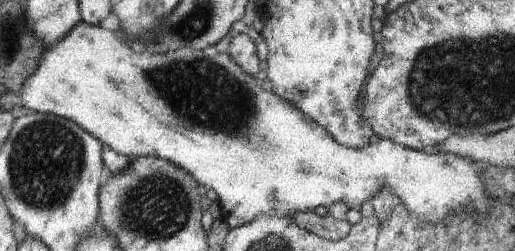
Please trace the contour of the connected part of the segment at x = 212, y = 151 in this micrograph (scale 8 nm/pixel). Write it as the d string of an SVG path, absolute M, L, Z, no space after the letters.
M81 21L55 46L45 49L41 54L39 64L32 68L34 72L24 80L21 93L19 93L23 108L32 113L52 114L73 121L90 135L99 139L102 145L107 145L120 155L135 159L141 156L154 156L185 169L185 172L188 172L195 182L203 184L212 198L219 201L222 207L221 218L230 228L239 228L244 224L250 223L255 217L264 216L265 214L292 216L294 212L314 211L320 205L328 208L333 203L339 201L347 203L350 209L360 208L365 201L371 200L382 188L388 188L402 202L405 209L423 222L435 224L449 216L451 211L476 212L478 214L477 218L480 220L484 220L488 216L488 208L485 205L488 204L488 199L491 197L488 195L488 190L485 191L484 182L480 175L483 169L481 167L482 163L473 162L455 155L444 155L442 152L435 153L434 150L422 149L416 151L402 147L395 141L390 141L386 138L381 138L375 144L369 143L369 145L360 149L345 148L337 143L333 137L330 137L329 133L326 133L325 129L322 129L321 125L317 124L317 121L303 114L292 102L272 92L265 91L262 87L261 78L245 74L227 53L217 51L215 45L201 50L184 46L168 52L158 52L144 48L133 49L117 33L102 29L100 26L91 26Z

